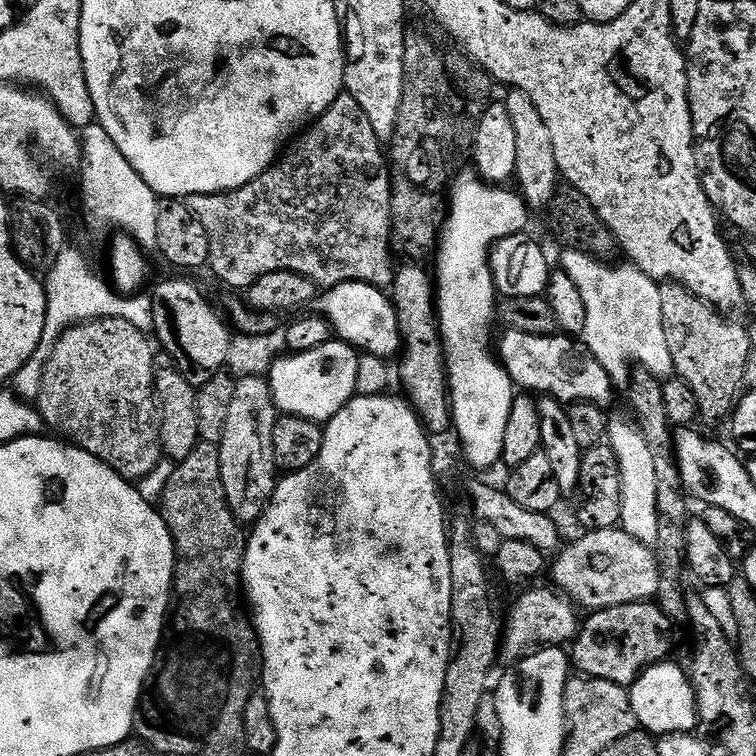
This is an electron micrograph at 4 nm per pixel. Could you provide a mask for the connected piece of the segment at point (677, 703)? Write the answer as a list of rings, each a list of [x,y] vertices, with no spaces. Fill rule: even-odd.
[[[672,663],[650,666],[630,685],[630,711],[637,725],[656,738],[673,736],[676,732],[692,732],[698,724],[696,692],[689,673]]]

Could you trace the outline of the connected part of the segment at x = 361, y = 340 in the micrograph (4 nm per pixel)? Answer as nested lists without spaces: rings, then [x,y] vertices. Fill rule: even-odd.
[[[355,280],[327,289],[319,297],[319,304],[319,315],[331,324],[333,333],[361,353],[392,358],[401,351],[400,327],[387,291]]]

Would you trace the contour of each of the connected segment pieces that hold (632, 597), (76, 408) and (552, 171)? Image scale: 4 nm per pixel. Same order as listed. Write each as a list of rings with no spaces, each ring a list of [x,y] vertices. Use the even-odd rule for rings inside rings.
[[[620,526],[588,530],[582,535],[585,536],[578,537],[573,544],[565,543],[555,557],[557,560],[550,564],[551,583],[577,609],[599,610],[642,604],[655,597],[659,584],[659,564],[651,547],[638,542],[637,538],[631,537]]]
[[[108,316],[105,320],[85,320],[82,324],[73,324],[71,328],[66,329],[61,334],[56,345],[48,352],[48,365],[44,367],[44,377],[38,401],[40,417],[44,419],[44,423],[49,429],[53,428],[57,432],[53,432],[57,437],[63,438],[69,444],[76,445],[77,448],[86,450],[91,456],[98,458],[106,466],[110,466],[122,479],[129,482],[139,482],[146,478],[162,459],[162,449],[158,443],[160,425],[158,423],[158,397],[155,390],[158,364],[157,361],[152,361],[152,348],[148,345],[148,339],[149,337],[141,332],[138,326],[126,322],[121,316],[118,318]]]
[[[512,90],[507,94],[509,95],[506,97],[508,113],[510,114],[510,122],[514,122],[514,139],[518,145],[518,162],[516,163],[514,180],[515,183],[520,183],[519,195],[524,197],[524,202],[529,209],[533,213],[540,212],[544,207],[547,209],[553,203],[558,185],[562,180],[560,167],[554,158],[554,142],[550,142],[550,130],[546,130],[546,122],[542,120],[542,114],[538,114],[538,106],[534,106],[534,102],[530,102],[527,94],[519,90]]]

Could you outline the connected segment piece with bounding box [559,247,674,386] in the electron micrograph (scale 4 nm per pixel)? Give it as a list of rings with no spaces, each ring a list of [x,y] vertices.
[[[569,247],[565,252],[559,267],[574,278],[574,286],[582,293],[582,302],[586,302],[582,343],[602,362],[602,370],[606,370],[613,385],[627,385],[634,366],[661,378],[671,377],[674,369],[662,318],[660,284],[631,263],[611,268],[591,251]]]

